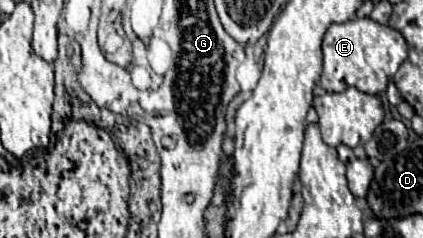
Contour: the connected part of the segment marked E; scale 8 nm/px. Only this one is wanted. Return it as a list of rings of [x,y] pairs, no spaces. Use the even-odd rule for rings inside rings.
[[[351,19],[345,23],[333,23],[323,37],[323,73],[321,87],[329,93],[339,93],[349,87],[357,87],[363,93],[379,95],[387,89],[387,83],[397,73],[399,65],[407,59],[407,43],[403,35],[373,19]]]

